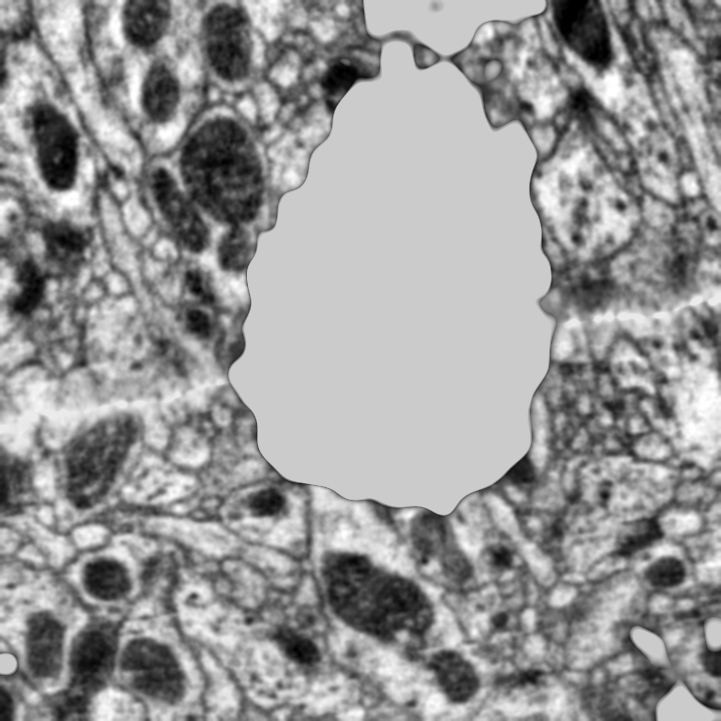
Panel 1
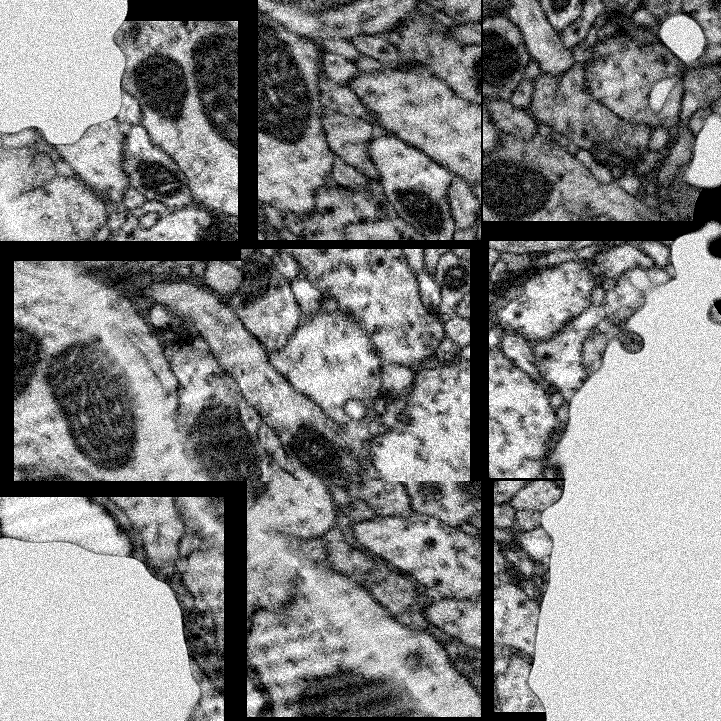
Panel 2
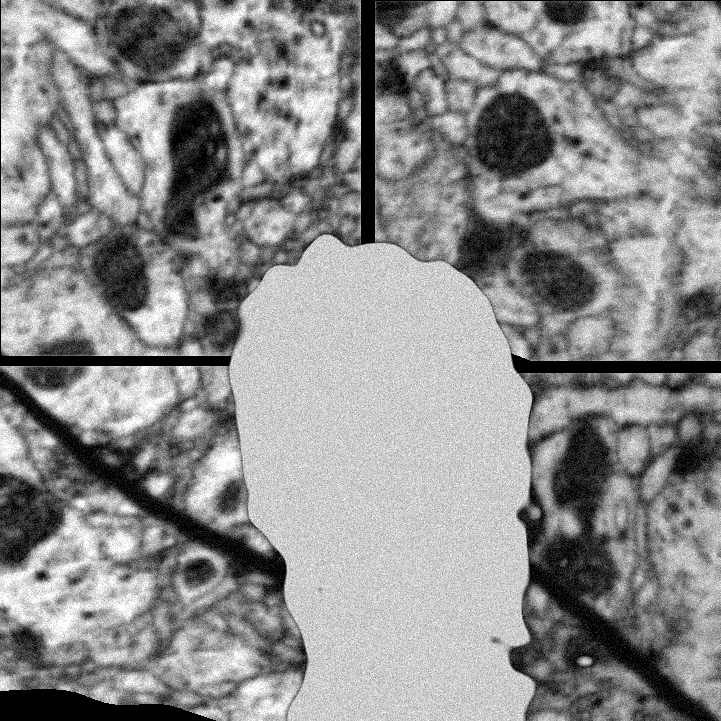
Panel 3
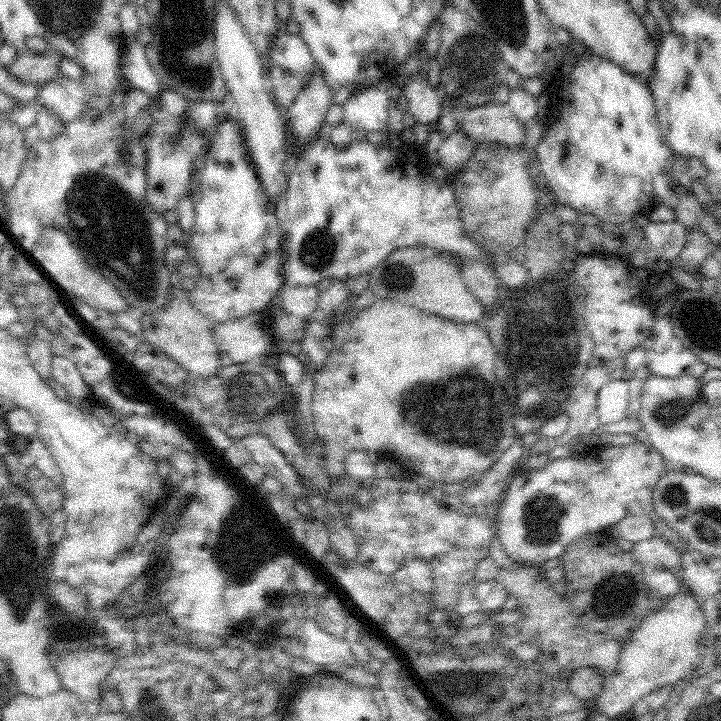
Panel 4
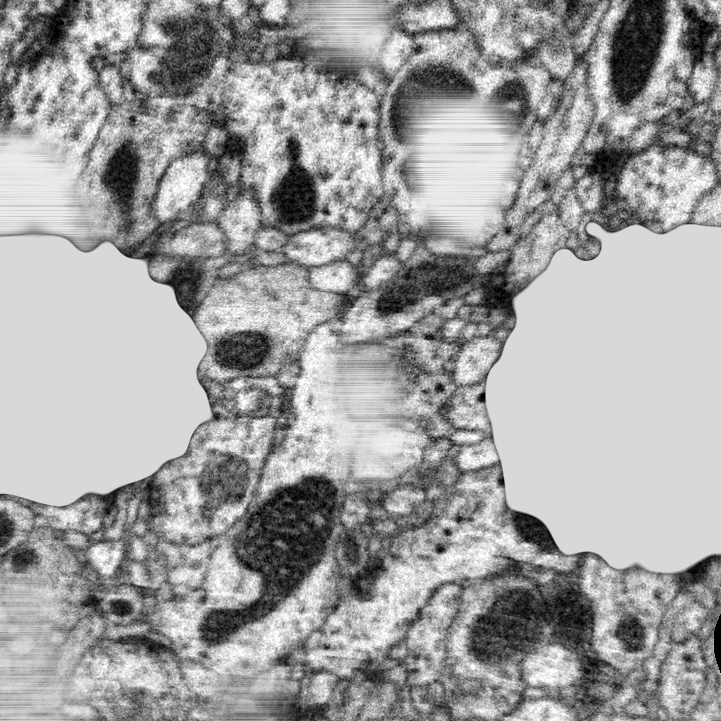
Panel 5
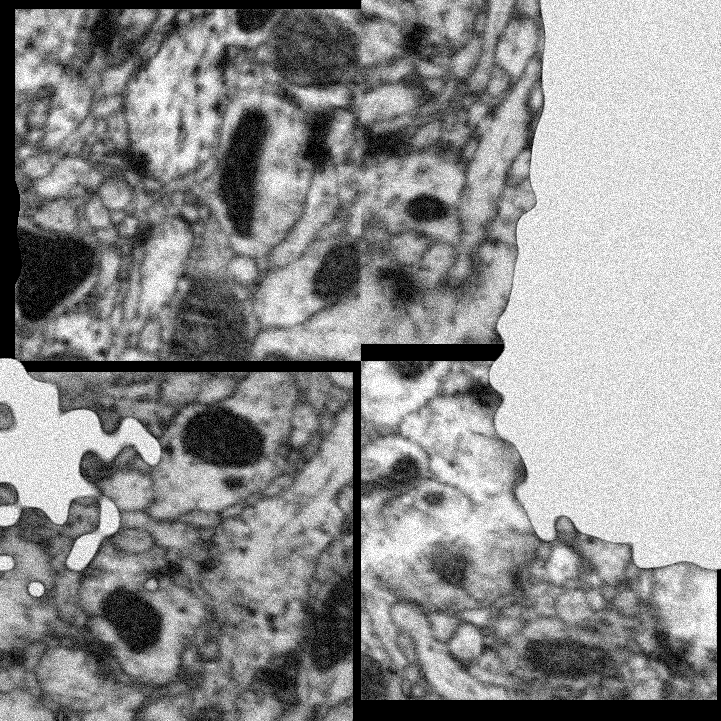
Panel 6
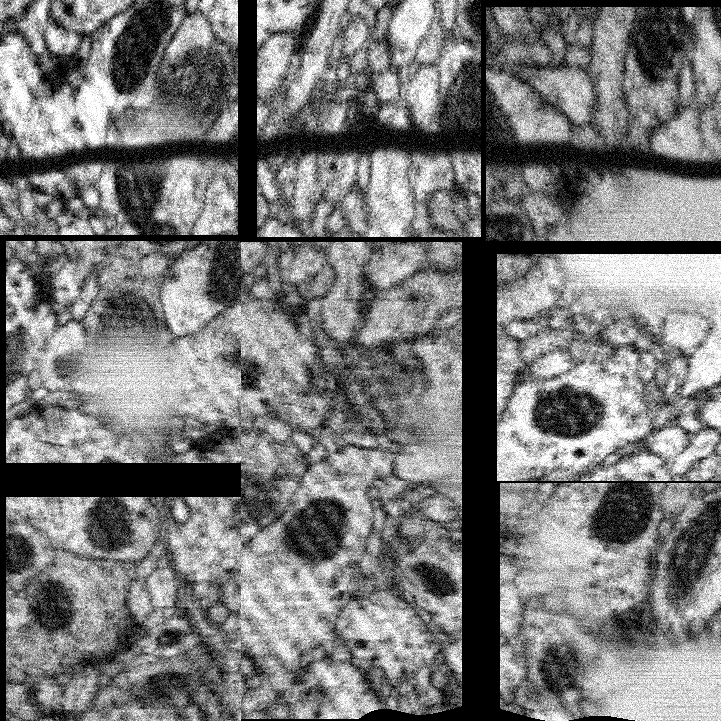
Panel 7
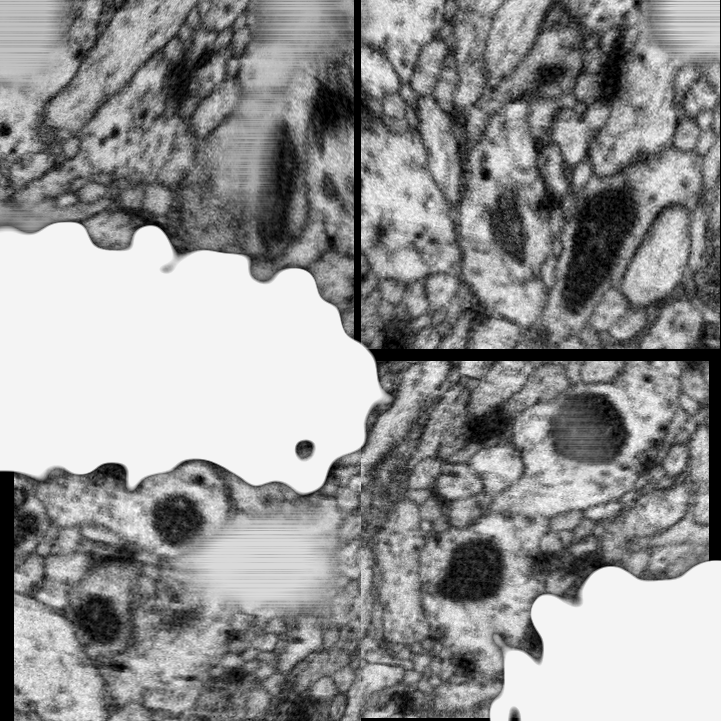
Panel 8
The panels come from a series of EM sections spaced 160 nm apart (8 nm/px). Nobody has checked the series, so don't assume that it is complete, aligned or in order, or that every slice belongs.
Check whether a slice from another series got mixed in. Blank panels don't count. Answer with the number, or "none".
2

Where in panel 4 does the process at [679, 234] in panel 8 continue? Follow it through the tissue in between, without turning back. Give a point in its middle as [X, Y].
[63, 268]

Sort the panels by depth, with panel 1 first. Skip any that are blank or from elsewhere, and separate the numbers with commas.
1, 5, 3, 7, 6, 4, 8

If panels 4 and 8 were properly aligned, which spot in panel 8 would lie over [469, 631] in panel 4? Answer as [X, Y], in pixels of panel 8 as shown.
[267, 643]

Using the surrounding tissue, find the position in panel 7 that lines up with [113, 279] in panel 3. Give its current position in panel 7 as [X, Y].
[230, 287]

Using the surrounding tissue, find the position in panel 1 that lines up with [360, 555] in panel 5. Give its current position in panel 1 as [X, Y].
[292, 615]

